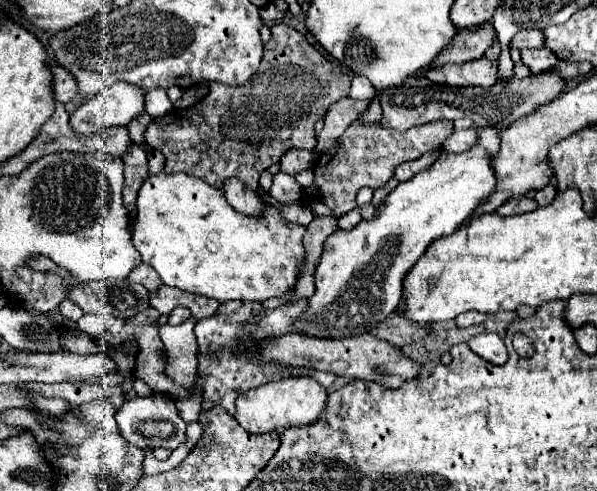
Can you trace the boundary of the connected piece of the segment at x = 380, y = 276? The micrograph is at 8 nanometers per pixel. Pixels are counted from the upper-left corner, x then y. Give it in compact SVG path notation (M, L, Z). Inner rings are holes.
M483 127L473 149L453 155L441 153L429 169L399 183L371 221L363 219L351 231L337 229L329 235L315 269L315 293L309 297L307 313L295 323L295 331L343 339L367 333L385 321L401 303L405 273L417 263L429 243L455 233L493 193L497 173L491 163L497 157L497 149L499 131Z

